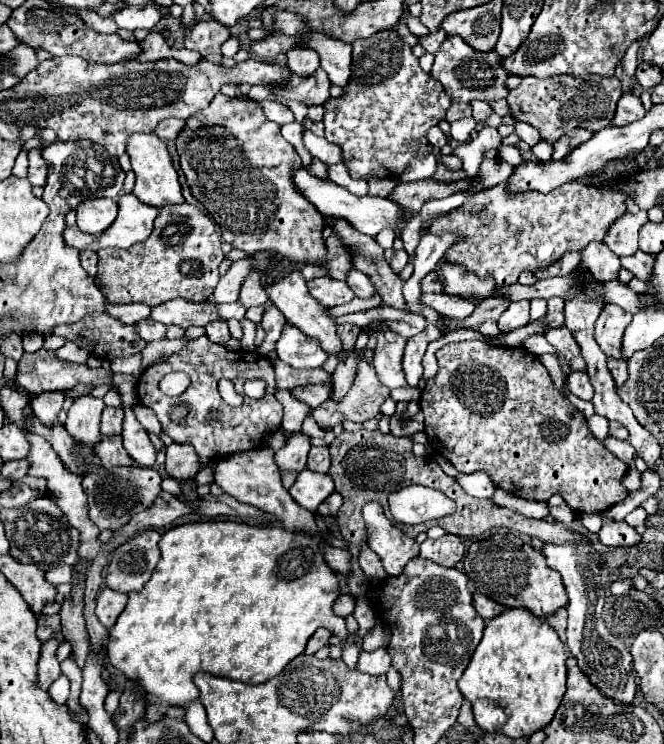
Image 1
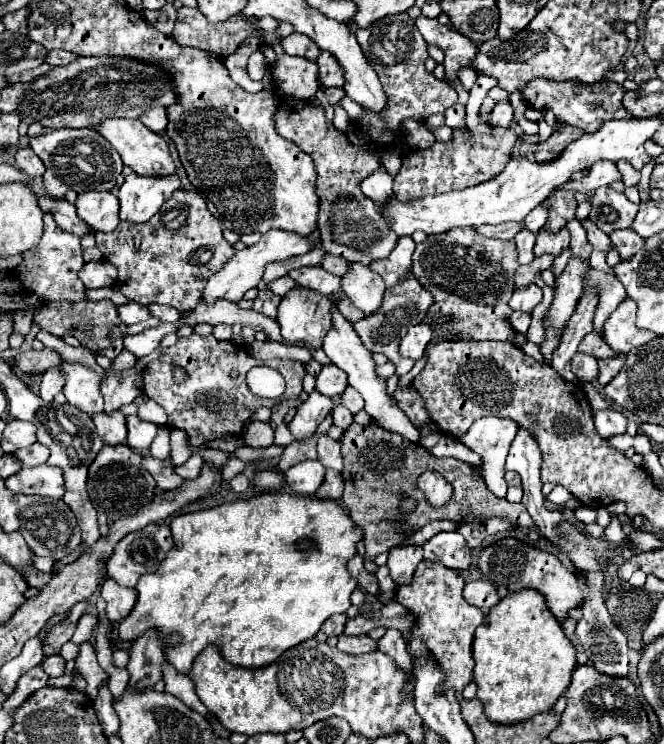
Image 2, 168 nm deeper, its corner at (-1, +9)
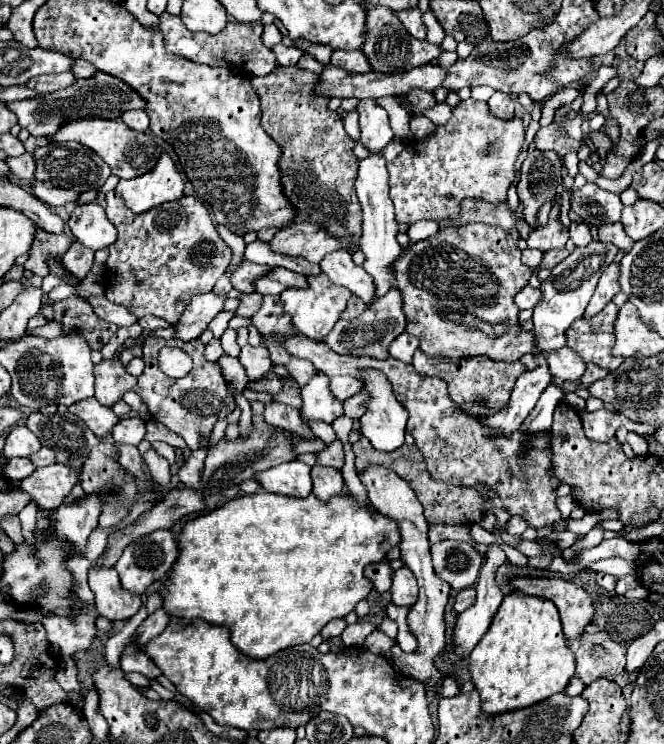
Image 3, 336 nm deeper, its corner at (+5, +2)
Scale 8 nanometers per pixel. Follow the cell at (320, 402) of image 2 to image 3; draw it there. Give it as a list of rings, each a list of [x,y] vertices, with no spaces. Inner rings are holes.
[[[317,373],[305,387],[303,387],[303,419],[315,419],[331,423],[333,419],[343,415],[343,401],[339,401],[329,389],[329,377],[325,373]]]

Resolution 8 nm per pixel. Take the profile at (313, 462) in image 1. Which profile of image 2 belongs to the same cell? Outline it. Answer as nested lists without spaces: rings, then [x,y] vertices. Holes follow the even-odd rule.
[[[321,436],[321,438],[319,438],[317,452],[319,452],[319,458],[317,458],[317,460],[319,460],[325,468],[333,468],[333,470],[337,470],[337,472],[343,468],[339,442],[331,440],[329,436]]]

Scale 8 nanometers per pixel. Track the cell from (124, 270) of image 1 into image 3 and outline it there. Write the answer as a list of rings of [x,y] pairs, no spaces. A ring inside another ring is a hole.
[[[109,191],[105,197],[107,217],[119,231],[117,243],[109,247],[107,299],[127,307],[137,319],[155,315],[169,325],[177,323],[189,299],[197,293],[209,293],[215,281],[227,271],[231,263],[229,245],[219,237],[207,207],[197,197],[181,197],[177,203],[165,203],[141,215],[131,213],[117,191]]]

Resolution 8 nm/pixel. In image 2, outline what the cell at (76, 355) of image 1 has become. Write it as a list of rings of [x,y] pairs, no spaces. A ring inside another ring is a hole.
[[[43,348],[43,350],[27,350],[15,356],[15,366],[21,372],[43,372],[51,366],[57,366],[61,362],[61,354],[55,352],[53,348]]]

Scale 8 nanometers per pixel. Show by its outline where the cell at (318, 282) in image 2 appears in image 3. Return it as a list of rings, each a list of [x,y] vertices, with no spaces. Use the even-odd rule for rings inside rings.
[[[275,267],[271,269],[269,273],[265,273],[263,277],[255,279],[253,281],[253,287],[257,293],[261,295],[281,295],[285,289],[291,289],[291,287],[305,287],[307,279],[299,273],[293,273],[285,267]]]

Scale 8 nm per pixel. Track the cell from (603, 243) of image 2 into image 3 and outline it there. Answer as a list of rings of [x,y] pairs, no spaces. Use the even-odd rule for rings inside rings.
[[[573,221],[569,225],[569,235],[571,235],[571,239],[573,239],[573,243],[577,247],[585,247],[591,241],[591,231],[589,231],[589,227],[585,223],[575,223]]]

